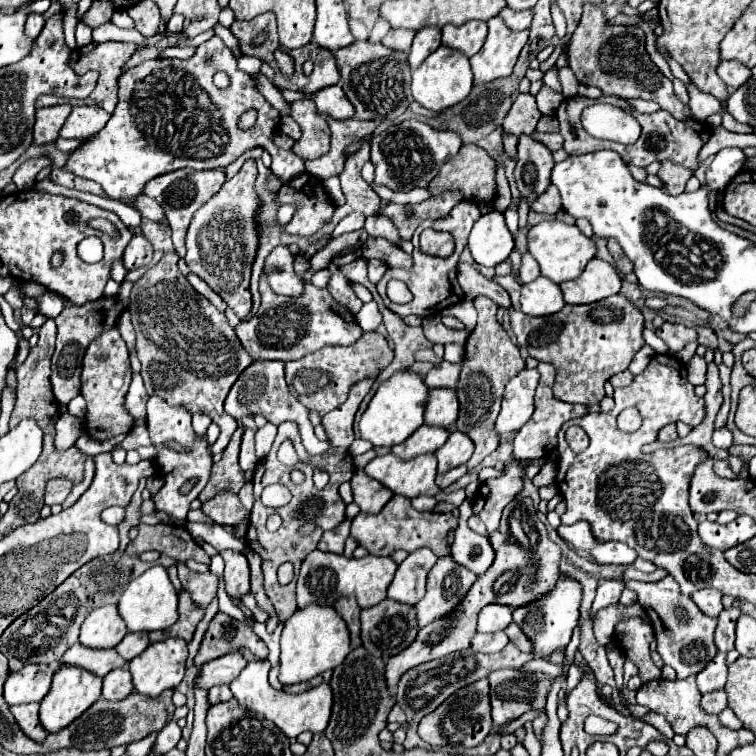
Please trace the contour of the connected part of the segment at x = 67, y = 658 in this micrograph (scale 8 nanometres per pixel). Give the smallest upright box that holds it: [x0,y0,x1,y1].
[58,644,126,678]

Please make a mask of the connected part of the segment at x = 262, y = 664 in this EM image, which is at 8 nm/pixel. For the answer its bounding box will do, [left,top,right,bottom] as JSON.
[230,660,332,738]

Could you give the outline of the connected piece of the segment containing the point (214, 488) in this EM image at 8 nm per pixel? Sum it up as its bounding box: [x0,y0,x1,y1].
[200,426,244,504]

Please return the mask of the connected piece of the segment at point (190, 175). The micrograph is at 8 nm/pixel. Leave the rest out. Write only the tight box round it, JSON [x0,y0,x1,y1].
[144,170,224,256]

